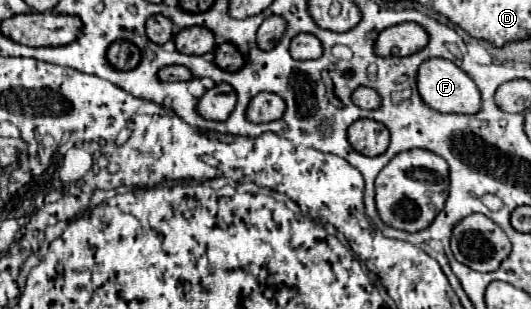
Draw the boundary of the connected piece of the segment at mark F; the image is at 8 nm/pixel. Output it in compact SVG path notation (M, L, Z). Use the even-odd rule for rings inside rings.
M429 58L417 70L417 90L425 104L437 112L457 112L457 114L475 114L481 108L481 96L475 82L453 62L443 58Z

